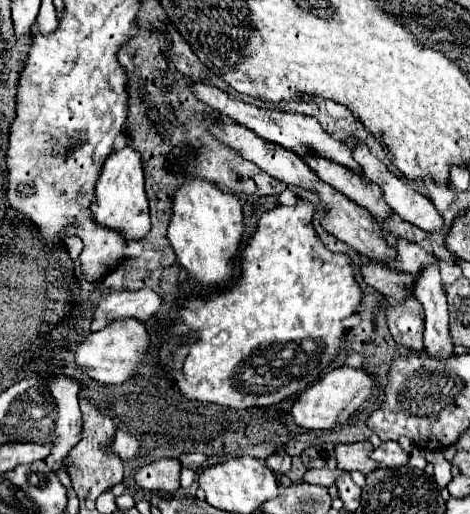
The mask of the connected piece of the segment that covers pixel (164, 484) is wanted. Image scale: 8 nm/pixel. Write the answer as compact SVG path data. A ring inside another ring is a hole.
M156 460L136 472L136 484L146 490L176 492L180 488L180 460Z

